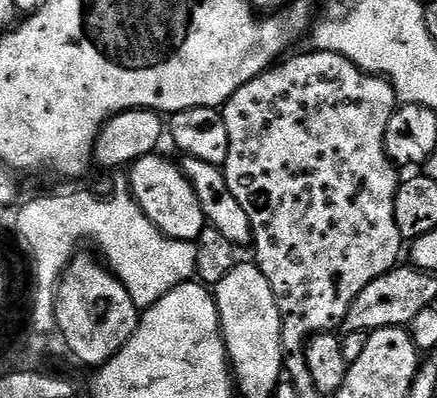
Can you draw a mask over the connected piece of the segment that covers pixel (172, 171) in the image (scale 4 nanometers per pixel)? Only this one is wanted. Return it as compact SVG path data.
M147 154L142 156L142 160L132 163L126 174L129 191L142 208L142 212L146 212L148 219L167 238L195 242L206 225L202 204L198 204L198 196L190 180L186 180L183 169L177 163L175 166L170 159L163 158L162 154Z

